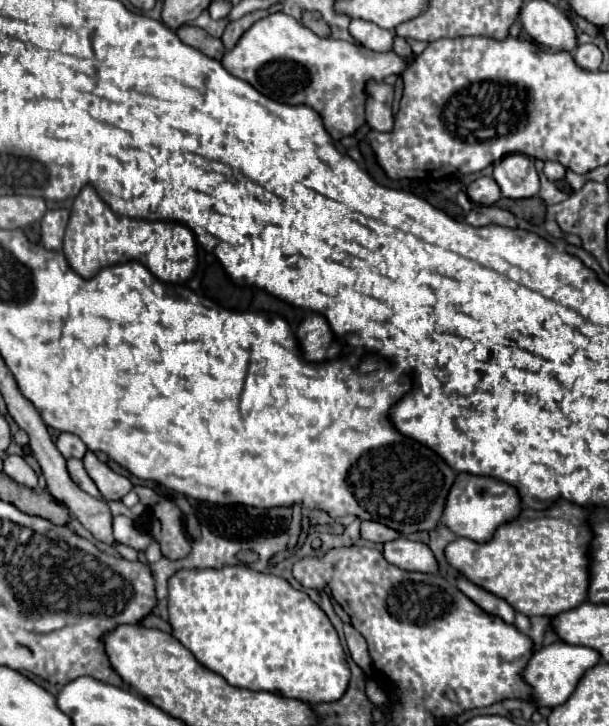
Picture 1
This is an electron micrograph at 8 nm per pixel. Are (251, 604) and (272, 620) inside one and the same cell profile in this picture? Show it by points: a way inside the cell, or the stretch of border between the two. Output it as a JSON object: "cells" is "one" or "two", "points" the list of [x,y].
{"cells":"one","points":[[264,608]]}

